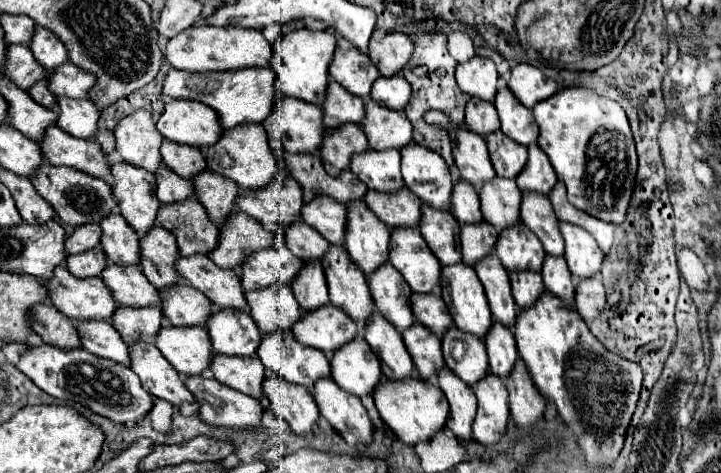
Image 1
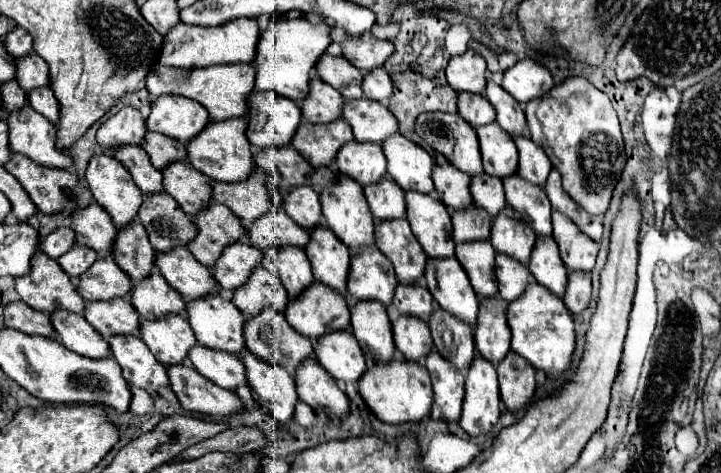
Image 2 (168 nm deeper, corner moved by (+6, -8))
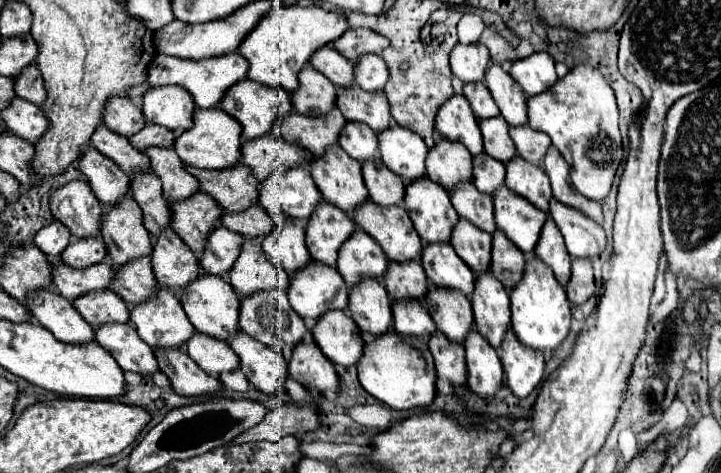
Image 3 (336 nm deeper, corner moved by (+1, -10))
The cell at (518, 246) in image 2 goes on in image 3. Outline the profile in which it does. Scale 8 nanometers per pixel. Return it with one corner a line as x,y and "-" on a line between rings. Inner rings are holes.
501,186
493,194
495,224
507,234
507,238
523,252
533,252
547,214
537,210
527,198
513,194
507,186

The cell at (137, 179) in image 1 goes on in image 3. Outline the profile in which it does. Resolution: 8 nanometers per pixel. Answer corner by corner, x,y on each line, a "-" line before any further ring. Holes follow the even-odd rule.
93,146
83,150
79,158
79,170
87,178
97,200
103,204
119,202
129,192
129,176

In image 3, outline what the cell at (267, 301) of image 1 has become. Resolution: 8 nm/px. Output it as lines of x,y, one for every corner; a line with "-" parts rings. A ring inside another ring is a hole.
247,238
241,246
241,254
229,272
229,284
237,292
239,298
269,288
281,288
285,284
283,270
275,268
261,244
255,238

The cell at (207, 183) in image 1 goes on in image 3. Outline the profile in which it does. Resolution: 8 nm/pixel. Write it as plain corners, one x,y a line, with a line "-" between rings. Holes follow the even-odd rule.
147,148
145,156
151,162
151,170
163,182
163,196
169,200
185,200
199,190
197,180
183,168
185,164
177,158
175,150
171,148

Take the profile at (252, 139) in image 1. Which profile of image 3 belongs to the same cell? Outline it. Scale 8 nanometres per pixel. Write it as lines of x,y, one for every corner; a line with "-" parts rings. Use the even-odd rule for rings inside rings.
195,108
193,126
175,138
175,152
187,166
223,170
235,166
241,158
241,124
235,118
229,118
221,108

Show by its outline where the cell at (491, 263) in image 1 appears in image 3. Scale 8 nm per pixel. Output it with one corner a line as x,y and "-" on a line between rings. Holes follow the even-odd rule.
459,218
459,222
453,226
451,246
455,248
457,256
461,256
475,274
485,274
489,270
491,234
485,234
469,220

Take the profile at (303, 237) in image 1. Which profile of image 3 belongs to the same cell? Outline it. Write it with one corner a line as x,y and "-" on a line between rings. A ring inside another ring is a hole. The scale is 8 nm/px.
253,204
247,210
235,212
235,214
223,212
219,222
221,222
221,226
225,226
225,228
241,234
241,236
247,236
247,238
253,238
253,236
263,238
275,226
271,216
259,204

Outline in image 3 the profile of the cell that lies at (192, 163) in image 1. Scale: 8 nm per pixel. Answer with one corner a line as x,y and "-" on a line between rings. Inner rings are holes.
147,122
143,130
139,130
137,134
129,136
129,142
137,148
137,150
147,150
149,146
161,146
161,148
173,148
175,142
175,132
167,130
165,126

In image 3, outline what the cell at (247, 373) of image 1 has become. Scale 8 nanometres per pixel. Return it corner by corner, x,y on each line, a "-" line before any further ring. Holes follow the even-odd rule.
193,332
185,346
187,354
211,376
219,376
221,372
231,372
239,368
239,358
227,342
209,338
201,332

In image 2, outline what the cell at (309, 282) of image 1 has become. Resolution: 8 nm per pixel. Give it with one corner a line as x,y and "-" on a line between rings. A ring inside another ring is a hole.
300,248
268,250
266,264
268,262
272,262
278,268
280,280
282,280
290,300
296,300
314,282
314,276
310,270
310,260
306,258
306,252
300,252

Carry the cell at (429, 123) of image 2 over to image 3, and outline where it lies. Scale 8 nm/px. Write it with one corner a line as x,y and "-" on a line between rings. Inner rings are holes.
453,94
447,102
443,102
443,106
437,110
435,128
441,136
465,144
473,156
483,152
477,118
463,94

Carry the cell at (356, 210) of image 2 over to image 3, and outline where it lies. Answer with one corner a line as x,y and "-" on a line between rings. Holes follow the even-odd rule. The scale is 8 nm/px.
339,144
329,146
321,156
313,158
309,168
323,200
339,206
343,212
351,214
369,198
361,176
361,164
345,154

